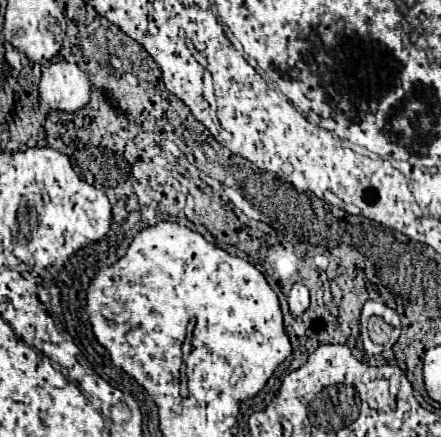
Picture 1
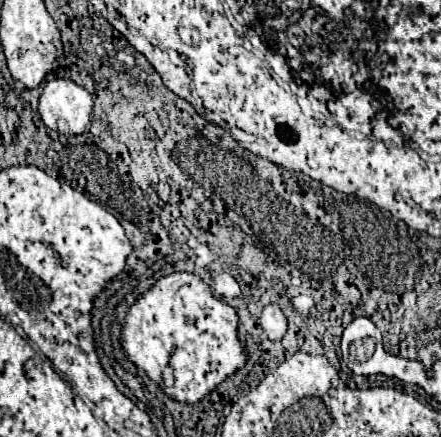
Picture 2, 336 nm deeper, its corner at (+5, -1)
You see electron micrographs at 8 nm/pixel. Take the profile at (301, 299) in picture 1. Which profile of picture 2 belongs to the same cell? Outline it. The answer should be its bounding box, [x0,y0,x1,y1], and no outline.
[259,304,287,340]

